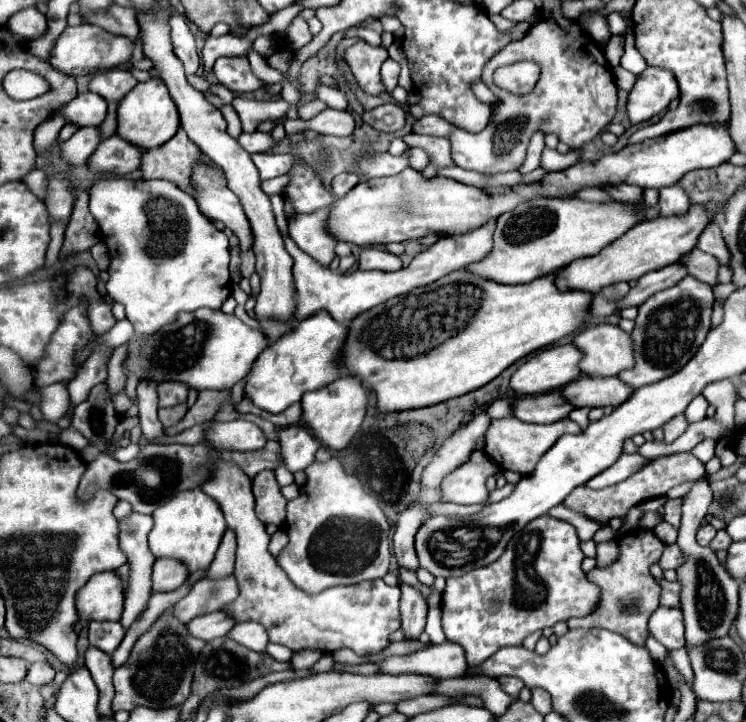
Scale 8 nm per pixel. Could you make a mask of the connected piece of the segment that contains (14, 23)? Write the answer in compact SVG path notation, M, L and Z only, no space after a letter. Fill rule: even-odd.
M26 8L10 16L8 28L16 30L26 40L36 40L46 32L46 18L36 8Z

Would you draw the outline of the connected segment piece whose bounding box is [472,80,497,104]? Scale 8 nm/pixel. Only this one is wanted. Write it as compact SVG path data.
M478 80L472 84L472 90L474 94L476 94L477 98L483 102L489 104L494 104L497 102L497 98L481 80Z

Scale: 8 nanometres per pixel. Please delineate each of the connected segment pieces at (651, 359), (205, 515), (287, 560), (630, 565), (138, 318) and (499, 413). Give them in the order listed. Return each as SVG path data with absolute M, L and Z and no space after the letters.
M686 276L674 288L664 292L656 292L650 296L640 308L636 326L632 330L632 340L636 348L636 366L632 370L624 370L618 378L628 384L630 388L640 388L646 384L654 384L664 380L686 366L686 362L698 352L702 342L706 340L712 324L712 306L714 306L714 292L712 286Z
M200 488L192 492L178 492L152 514L154 528L150 532L150 550L156 558L176 558L184 562L190 572L208 568L216 556L220 540L226 532L226 522L216 500L206 496Z
M330 458L328 462L312 462L304 472L306 484L300 488L300 496L288 502L288 518L284 526L288 544L276 556L278 566L306 592L322 592L338 584L358 584L382 578L390 566L390 524L378 502L362 488L356 476L344 472L338 458Z
M636 528L632 532L622 534L616 540L616 544L620 548L620 558L606 568L594 568L592 572L588 572L588 580L598 584L602 590L600 604L592 614L568 620L568 628L596 626L596 628L622 634L630 642L644 646L648 636L648 618L658 608L660 602L660 586L650 574L650 566L660 560L664 552L664 544L656 538L652 530L644 530L644 528Z
M122 176L100 178L90 188L90 212L112 256L106 290L116 302L124 304L126 318L134 324L136 336L150 336L164 324L172 324L178 312L194 312L196 308L218 310L230 296L228 236L202 216L196 200L176 184L168 180L128 180Z
M502 398L502 400L494 400L494 402L486 408L486 412L488 412L488 416L490 416L492 420L512 416L512 408L510 408L510 404L508 404L504 398Z

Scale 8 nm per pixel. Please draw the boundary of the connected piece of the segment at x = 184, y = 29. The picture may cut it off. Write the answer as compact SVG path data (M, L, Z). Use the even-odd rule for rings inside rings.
M172 14L170 16L170 36L172 36L172 46L174 54L180 58L184 64L185 74L196 74L200 68L200 56L196 52L196 42L194 36L186 24L186 18L182 14Z

